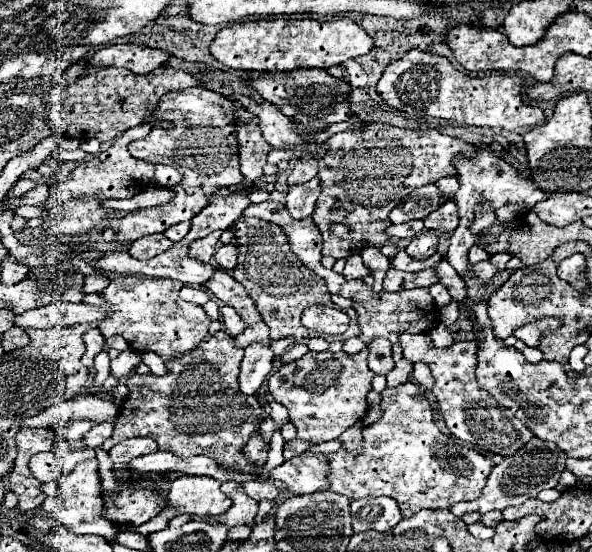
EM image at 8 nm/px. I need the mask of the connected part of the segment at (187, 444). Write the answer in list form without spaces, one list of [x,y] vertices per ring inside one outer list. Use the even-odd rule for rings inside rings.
[[[226,330],[208,334],[196,350],[166,362],[168,374],[132,374],[126,380],[128,396],[120,406],[118,420],[114,424],[114,436],[106,442],[106,450],[126,438],[146,436],[152,438],[162,452],[172,452],[180,458],[204,454],[216,458],[228,470],[240,470],[240,474],[254,472],[254,464],[248,462],[240,450],[258,428],[260,402],[256,396],[244,396],[238,388],[238,370],[244,350],[234,346],[234,340]]]

